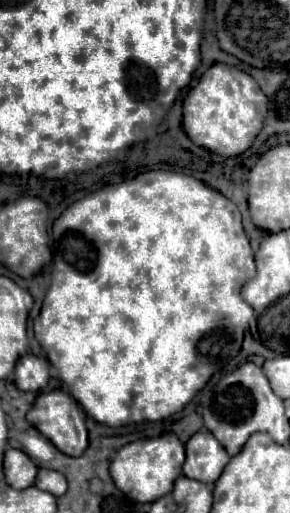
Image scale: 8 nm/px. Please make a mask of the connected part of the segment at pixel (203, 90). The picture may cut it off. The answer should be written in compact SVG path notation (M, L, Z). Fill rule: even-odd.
M216 63L186 95L182 125L196 145L206 147L208 151L222 157L234 157L244 153L252 145L254 137L260 133L266 117L266 103L266 95L248 73L226 63Z

